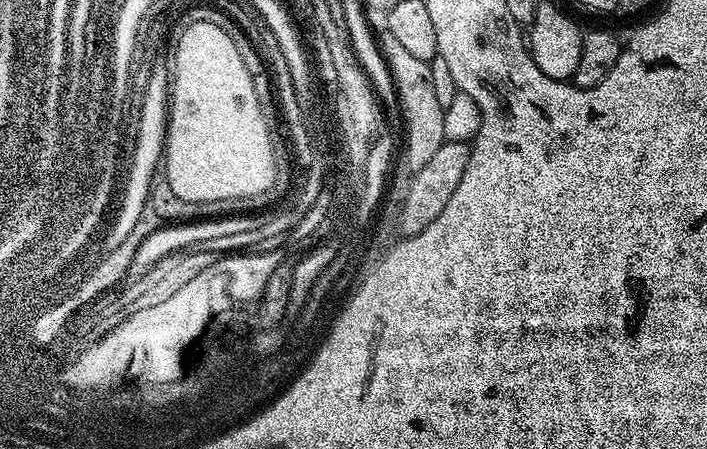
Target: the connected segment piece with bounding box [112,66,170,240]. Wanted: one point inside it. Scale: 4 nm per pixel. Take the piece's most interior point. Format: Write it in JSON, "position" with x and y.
{"position":[144,163]}

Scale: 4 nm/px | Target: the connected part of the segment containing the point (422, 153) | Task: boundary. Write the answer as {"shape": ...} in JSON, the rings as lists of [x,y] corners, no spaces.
{"shape":[[[387,30],[381,31],[378,36],[378,47],[384,60],[388,64],[388,70],[392,73],[392,81],[396,87],[396,102],[400,109],[400,120],[404,124],[404,160],[408,163],[409,173],[415,174],[430,162],[430,158],[438,151],[438,146],[444,144],[444,108],[438,106],[438,97],[434,90],[434,78],[430,75],[430,63],[422,58],[414,58],[394,39],[394,34]]]}

